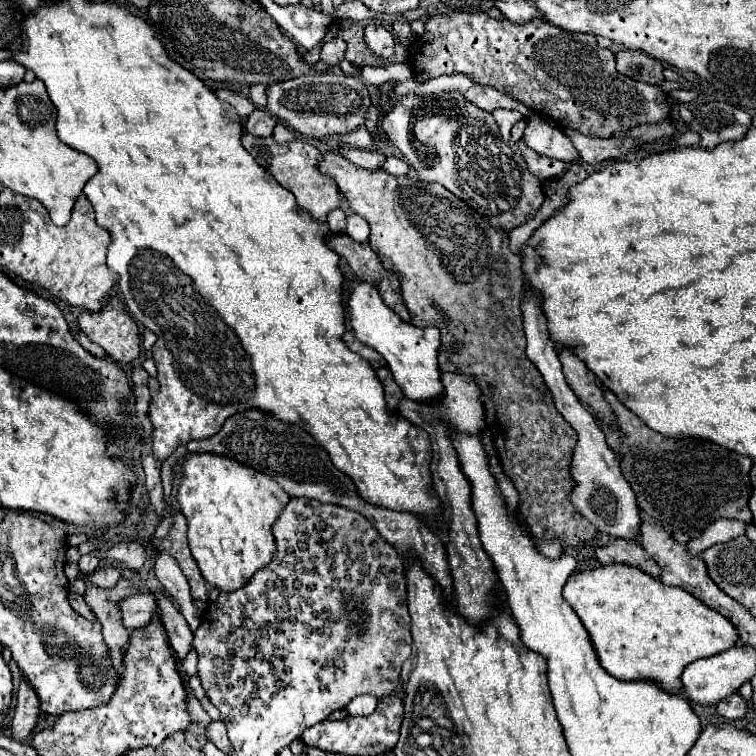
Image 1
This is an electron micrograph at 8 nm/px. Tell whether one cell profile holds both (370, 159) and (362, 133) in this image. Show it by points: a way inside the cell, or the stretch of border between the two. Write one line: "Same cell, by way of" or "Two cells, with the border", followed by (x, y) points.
Two cells, with the border (338, 149), (341, 145), (357, 147), (358, 149), (373, 149)

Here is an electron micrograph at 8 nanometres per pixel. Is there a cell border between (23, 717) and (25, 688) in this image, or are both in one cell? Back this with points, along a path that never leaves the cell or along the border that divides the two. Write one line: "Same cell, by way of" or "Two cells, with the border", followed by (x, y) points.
Same cell, by way of (20, 714)

